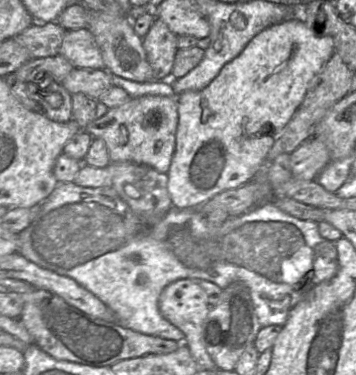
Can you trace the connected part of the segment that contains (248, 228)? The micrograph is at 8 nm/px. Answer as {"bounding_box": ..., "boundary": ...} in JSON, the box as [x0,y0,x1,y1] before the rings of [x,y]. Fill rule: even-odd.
{"bounding_box":[17,182,339,343],"boundary":[[[74,182],[58,183],[48,198],[46,198],[40,205],[41,208],[36,218],[26,229],[18,234],[17,253],[43,268],[74,279],[81,286],[92,292],[104,302],[113,311],[118,323],[123,327],[143,334],[174,340],[180,343],[185,342],[184,333],[166,320],[161,315],[158,307],[158,300],[162,290],[175,280],[185,278],[206,280],[215,283],[221,289],[226,288],[233,282],[243,282],[249,290],[253,308],[260,326],[283,326],[288,318],[290,310],[309,292],[309,290],[321,282],[332,279],[339,269],[336,244],[320,235],[318,231],[318,222],[299,219],[283,212],[274,204],[273,198],[256,205],[244,214],[229,217],[221,224],[213,224],[209,222],[207,217],[203,215],[198,208],[171,207],[161,219],[145,218],[133,211],[131,207],[121,199],[112,186],[91,188],[79,186]]]}

